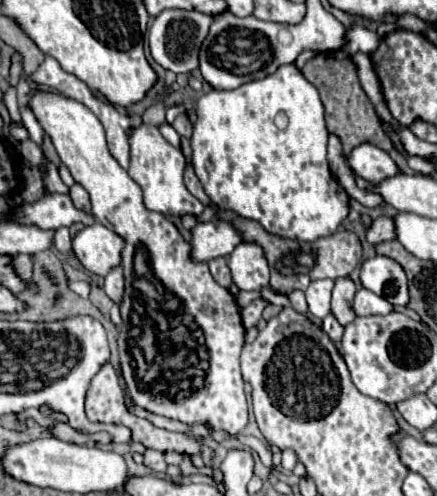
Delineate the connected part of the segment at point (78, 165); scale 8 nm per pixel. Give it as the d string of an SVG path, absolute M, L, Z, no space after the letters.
M35 89L31 107L45 133L51 137L63 165L91 195L93 217L125 239L125 247L121 251L121 267L125 271L125 293L121 301L123 323L119 329L117 347L121 371L135 405L149 413L177 419L185 425L197 423L211 427L211 431L225 431L229 437L237 437L249 421L249 411L239 371L239 355L245 345L245 327L241 323L235 297L213 281L207 265L189 261L189 243L167 217L161 217L161 213L149 213L145 209L139 185L113 159L107 149L103 125L83 103Z

